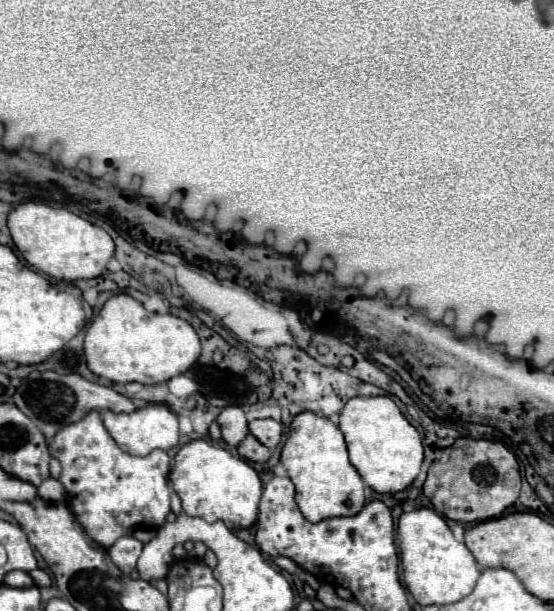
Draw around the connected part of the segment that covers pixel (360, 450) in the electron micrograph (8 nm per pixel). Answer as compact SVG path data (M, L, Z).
M390 397L350 399L340 413L340 431L346 437L350 463L376 493L404 491L418 477L424 460L422 438Z

